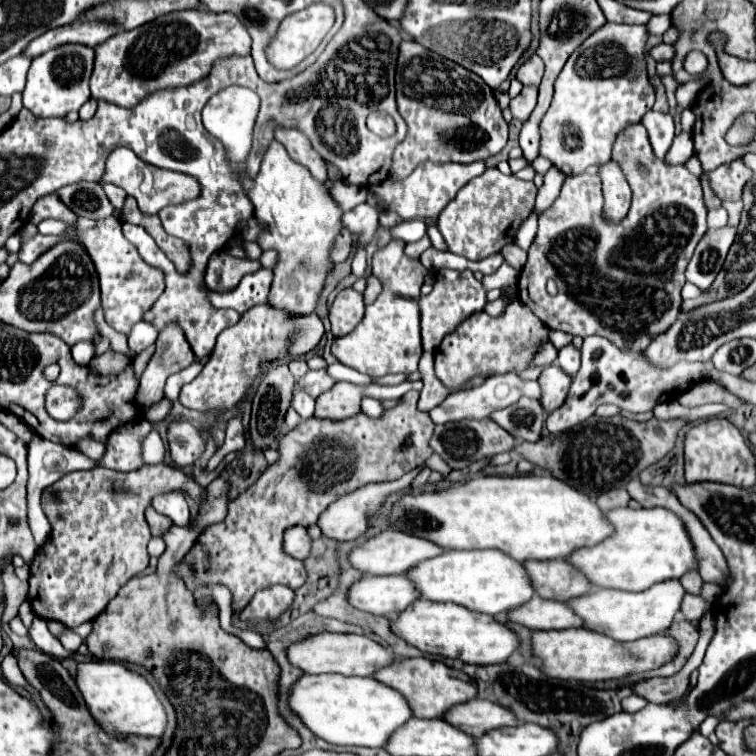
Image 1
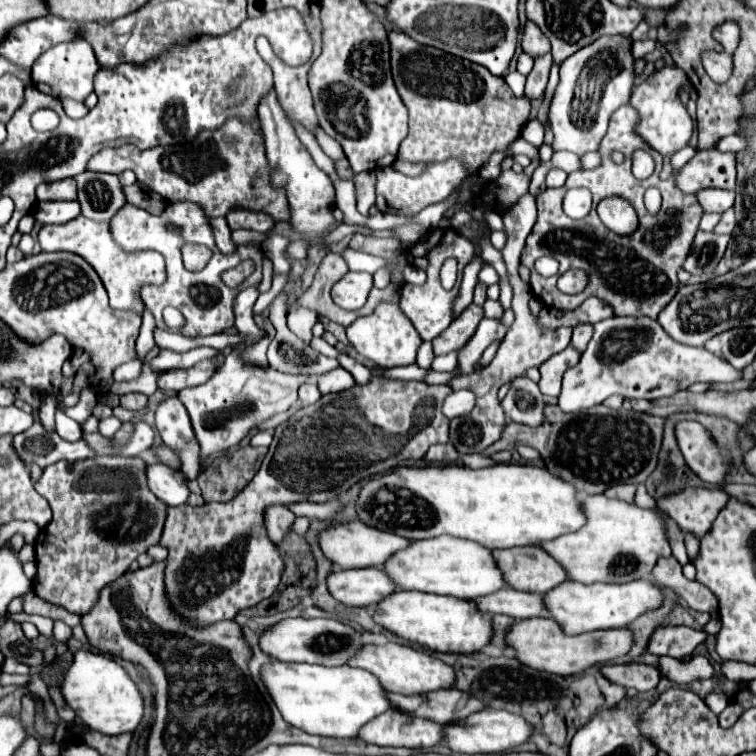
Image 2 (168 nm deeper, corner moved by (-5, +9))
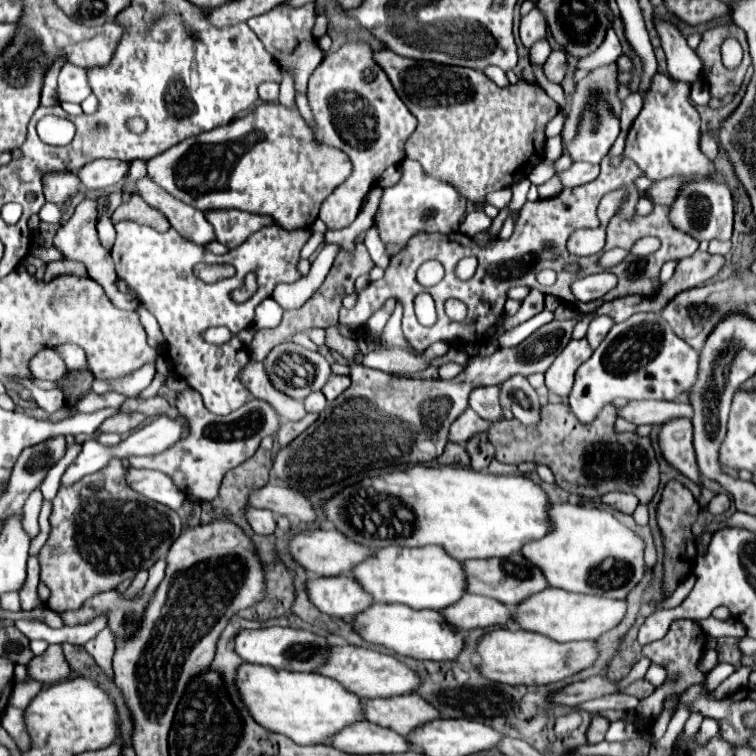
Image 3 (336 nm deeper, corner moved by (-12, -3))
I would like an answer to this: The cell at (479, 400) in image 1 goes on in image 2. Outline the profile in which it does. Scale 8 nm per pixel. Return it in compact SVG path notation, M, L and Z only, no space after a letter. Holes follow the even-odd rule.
M455 390L453 394L447 396L443 404L443 414L447 418L457 418L457 416L467 416L475 406L475 396L469 390Z

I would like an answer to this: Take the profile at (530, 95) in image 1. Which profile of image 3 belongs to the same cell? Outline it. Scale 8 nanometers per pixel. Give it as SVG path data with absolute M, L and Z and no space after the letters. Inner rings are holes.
M552 50L552 54L548 56L546 64L544 64L544 74L550 82L560 82L566 74L566 54L562 50Z

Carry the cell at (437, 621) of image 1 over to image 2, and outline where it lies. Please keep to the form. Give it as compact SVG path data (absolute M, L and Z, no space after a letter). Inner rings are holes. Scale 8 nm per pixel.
M393 592L377 604L373 620L391 634L425 646L433 652L473 654L487 646L491 640L491 620L477 612L477 608L473 608L473 602L457 600L453 596L437 596L425 592Z

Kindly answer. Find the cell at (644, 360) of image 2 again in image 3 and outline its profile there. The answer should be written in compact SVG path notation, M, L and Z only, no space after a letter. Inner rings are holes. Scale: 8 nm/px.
M640 312L630 316L630 320L614 324L606 334L602 344L594 350L590 360L586 360L578 372L576 382L570 392L570 408L578 422L590 424L598 412L606 404L614 404L616 398L626 400L676 400L680 394L690 394L692 384L696 384L696 376L700 370L700 354L690 348L684 340L680 340L670 326L656 312Z

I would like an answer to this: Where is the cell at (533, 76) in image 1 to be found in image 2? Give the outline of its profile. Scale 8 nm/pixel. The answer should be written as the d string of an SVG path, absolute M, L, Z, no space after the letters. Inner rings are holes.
M531 20L525 22L525 28L523 28L523 36L521 36L521 46L525 52L529 52L533 58L545 54L551 50L551 44L547 40L547 36L539 30L539 26Z

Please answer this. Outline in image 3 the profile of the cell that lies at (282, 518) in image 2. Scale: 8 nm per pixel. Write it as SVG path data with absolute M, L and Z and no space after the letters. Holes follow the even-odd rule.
M250 508L248 510L248 520L252 530L258 536L272 536L276 532L276 518L272 512L268 510L260 510L260 508Z

